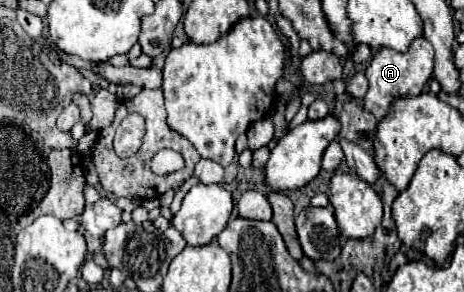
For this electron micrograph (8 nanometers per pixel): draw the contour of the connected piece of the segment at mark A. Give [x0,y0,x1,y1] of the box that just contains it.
[365,37,433,117]

